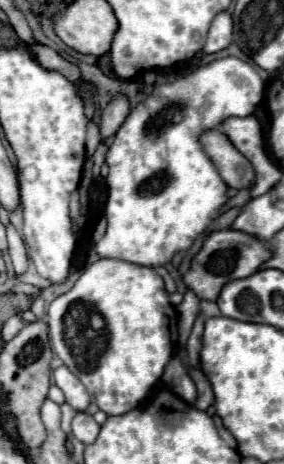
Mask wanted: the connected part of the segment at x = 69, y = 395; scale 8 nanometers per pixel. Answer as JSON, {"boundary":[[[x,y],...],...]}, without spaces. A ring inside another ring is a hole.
{"boundary":[[[65,366],[57,368],[53,372],[53,378],[55,378],[55,384],[63,390],[67,404],[77,412],[85,412],[91,402],[91,396],[87,388],[81,384],[81,380],[77,380],[77,376],[73,376]]]}

